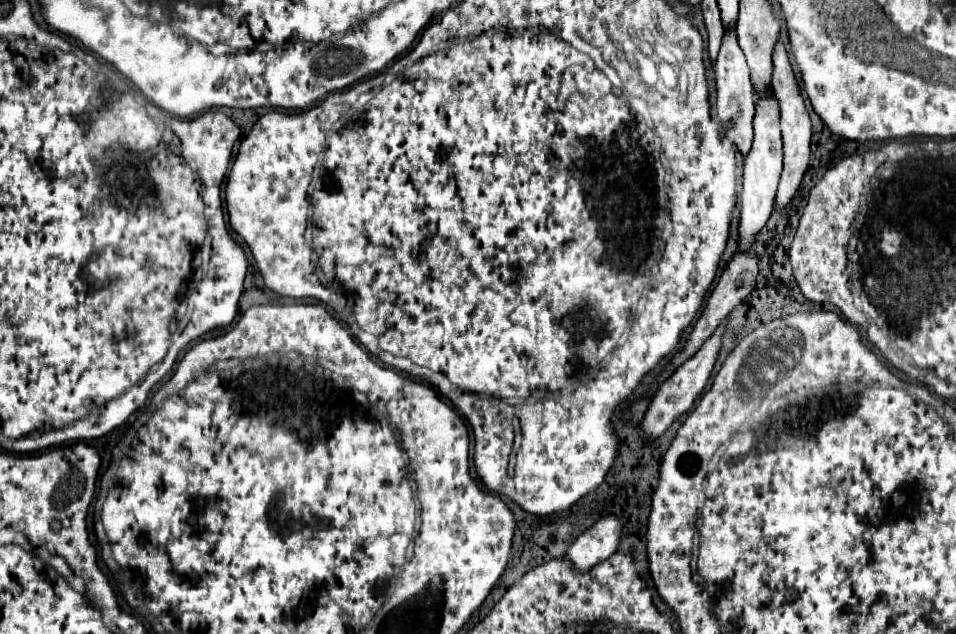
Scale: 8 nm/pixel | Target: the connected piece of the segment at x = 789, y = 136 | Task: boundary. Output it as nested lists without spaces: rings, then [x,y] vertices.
[[[781,41],[777,43],[775,53],[773,53],[773,81],[771,81],[771,87],[773,87],[773,95],[775,95],[775,99],[779,103],[779,111],[781,111],[781,135],[783,135],[783,153],[785,153],[779,191],[777,191],[777,197],[775,197],[775,211],[781,211],[781,209],[787,209],[791,205],[791,201],[793,201],[799,185],[801,185],[801,179],[803,179],[803,175],[807,171],[809,155],[811,155],[811,149],[809,149],[811,147],[809,113],[805,109],[799,85],[795,81],[795,73],[791,69],[787,51],[785,51]]]

